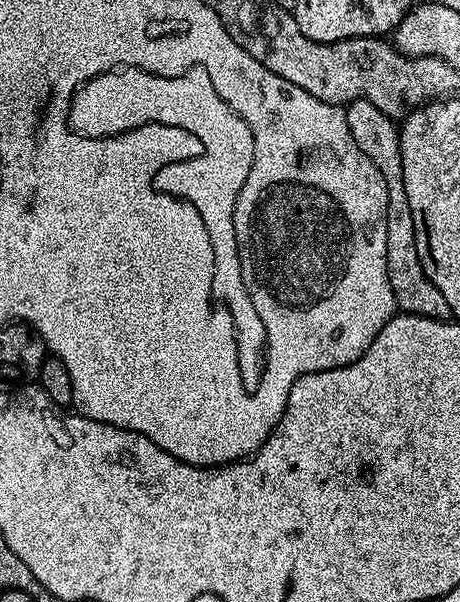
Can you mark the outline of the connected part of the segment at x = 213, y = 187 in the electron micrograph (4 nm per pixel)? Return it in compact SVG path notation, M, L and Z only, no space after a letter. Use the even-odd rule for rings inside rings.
M119 66L112 72L101 72L94 76L92 82L92 94L96 98L92 100L96 104L96 114L92 116L92 132L98 132L96 139L102 136L119 136L133 128L139 128L145 124L167 124L168 126L180 126L180 130L188 130L196 134L202 143L202 154L191 160L176 162L164 166L154 179L154 189L166 196L175 196L177 200L187 200L196 210L200 210L200 218L204 218L204 227L208 229L208 239L212 241L212 258L214 269L212 270L212 294L215 301L221 307L232 314L232 326L236 334L236 358L240 362L240 382L244 382L244 390L254 392L256 386L260 386L262 372L266 368L266 331L264 322L260 322L260 314L248 298L248 286L244 286L244 274L240 270L240 250L236 246L236 230L234 229L234 211L236 210L236 198L244 186L244 178L248 178L248 170L252 170L252 158L254 157L254 143L252 142L252 130L239 118L216 94L212 86L212 78L208 78L208 70L203 68L189 68L178 76L157 76L151 72L145 72L143 68L128 68Z

